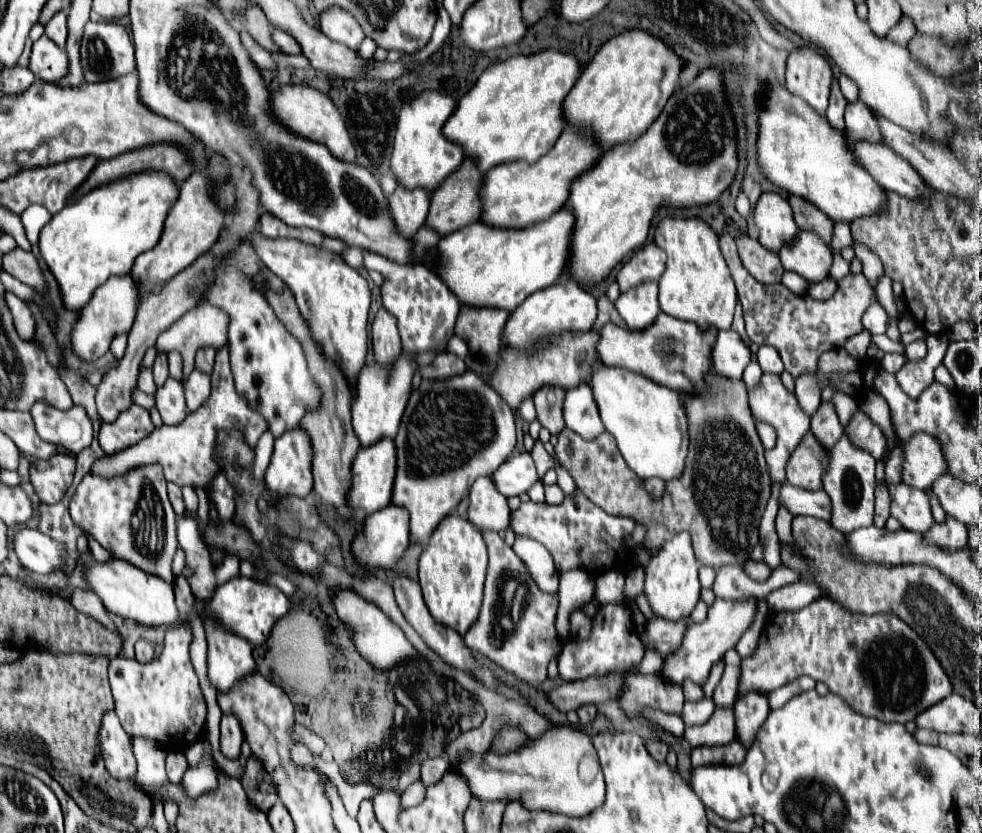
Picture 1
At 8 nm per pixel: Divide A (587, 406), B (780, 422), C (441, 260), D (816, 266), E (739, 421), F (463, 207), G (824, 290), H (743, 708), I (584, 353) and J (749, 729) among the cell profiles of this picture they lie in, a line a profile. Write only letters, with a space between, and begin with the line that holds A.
A
B
C
D
E
F
G
H J
I

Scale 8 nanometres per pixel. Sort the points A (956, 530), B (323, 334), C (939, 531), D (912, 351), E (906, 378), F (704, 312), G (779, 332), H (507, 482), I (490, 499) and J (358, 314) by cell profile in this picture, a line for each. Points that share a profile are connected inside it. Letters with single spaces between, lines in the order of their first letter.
A C
B J
D
E
F
G
H
I

